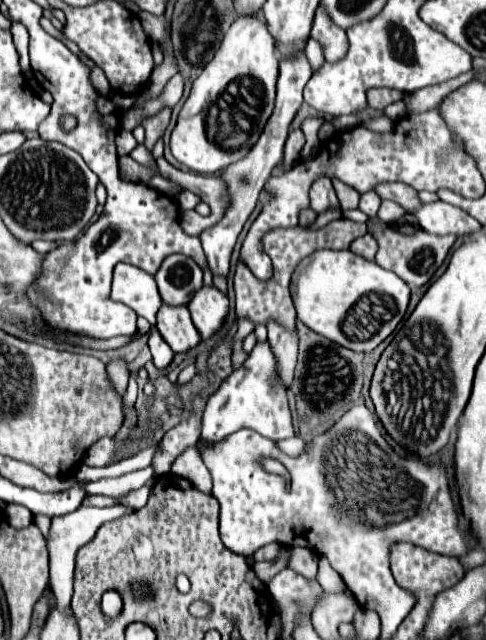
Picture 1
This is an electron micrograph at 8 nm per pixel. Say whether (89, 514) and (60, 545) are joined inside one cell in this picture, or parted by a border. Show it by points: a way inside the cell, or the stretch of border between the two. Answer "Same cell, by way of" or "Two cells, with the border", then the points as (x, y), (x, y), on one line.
Same cell, by way of (78, 532)

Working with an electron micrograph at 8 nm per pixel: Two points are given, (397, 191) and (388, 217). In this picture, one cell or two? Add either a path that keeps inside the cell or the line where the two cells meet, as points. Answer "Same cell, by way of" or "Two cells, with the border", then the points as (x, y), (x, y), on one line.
Two cells, with the border (382, 199), (393, 200), (393, 202), (401, 204), (401, 206), (403, 206), (403, 208), (405, 208), (405, 210), (407, 210), (408, 213)

